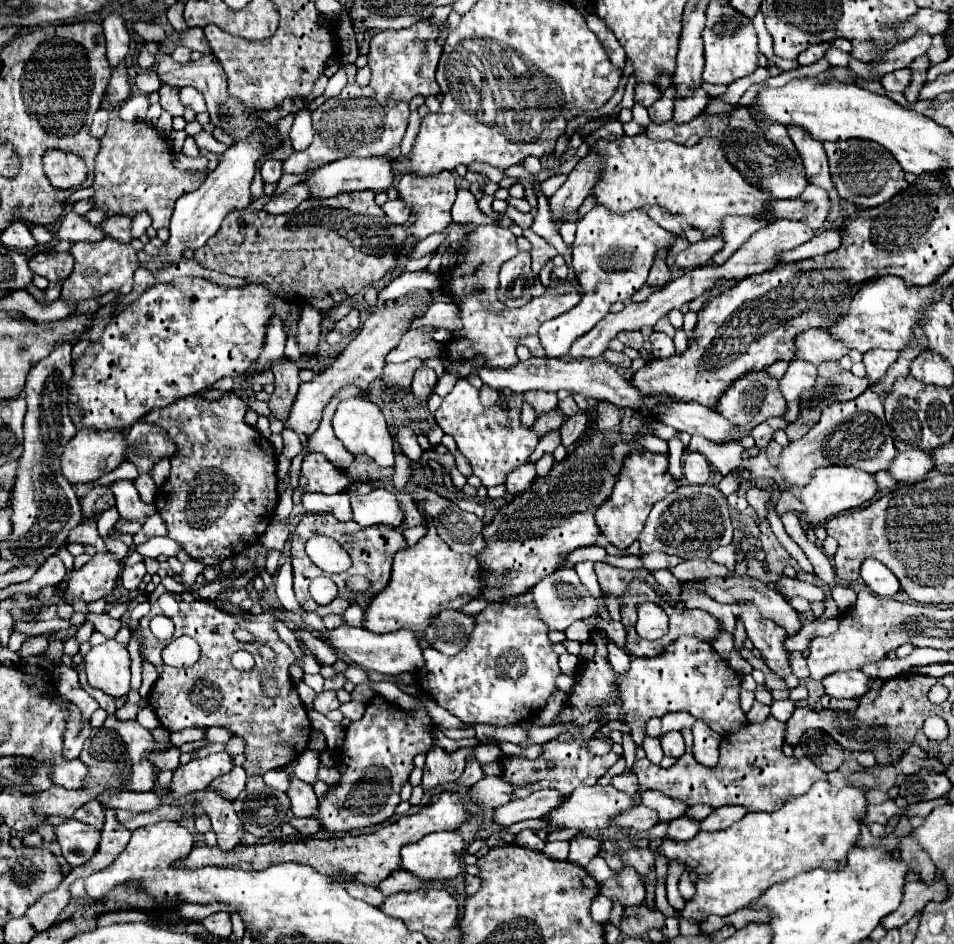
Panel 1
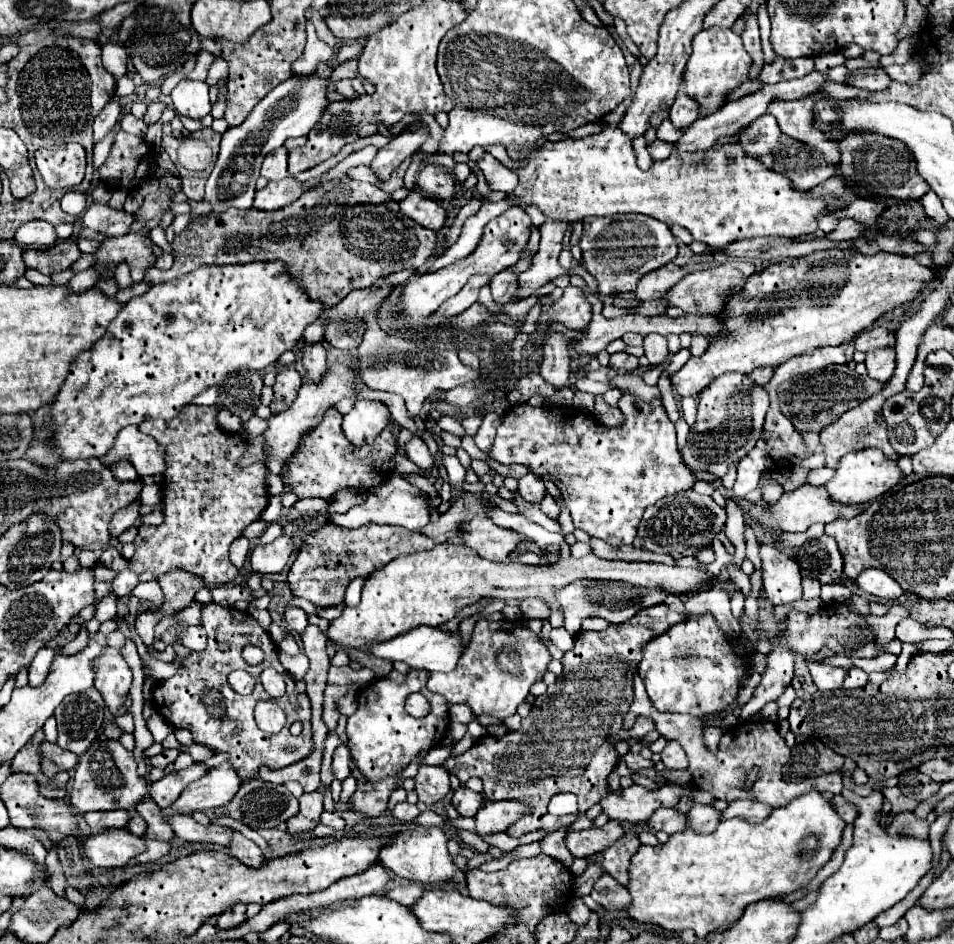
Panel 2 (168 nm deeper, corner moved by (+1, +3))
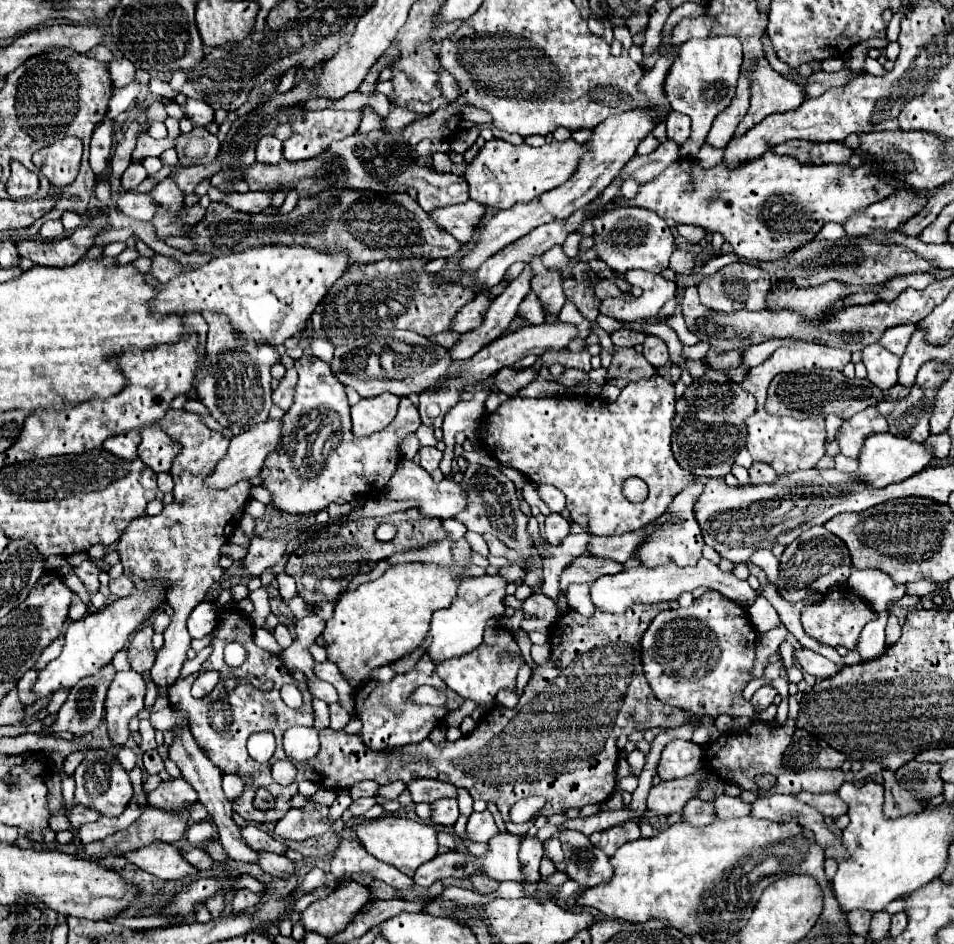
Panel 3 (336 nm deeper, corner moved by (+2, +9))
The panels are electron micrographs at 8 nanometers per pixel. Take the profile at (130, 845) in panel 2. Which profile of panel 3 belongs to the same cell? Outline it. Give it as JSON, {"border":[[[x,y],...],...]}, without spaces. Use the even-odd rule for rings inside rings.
{"border":[[[155,842],[147,848],[129,852],[125,854],[125,858],[131,860],[141,870],[155,874],[163,880],[179,880],[195,876],[199,872],[199,868],[189,864],[173,844],[163,844],[163,842]]]}

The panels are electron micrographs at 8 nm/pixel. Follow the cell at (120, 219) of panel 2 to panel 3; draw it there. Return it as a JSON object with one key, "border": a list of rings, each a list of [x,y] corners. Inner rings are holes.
{"border":[[[125,192],[117,200],[117,210],[125,216],[139,218],[139,220],[151,220],[157,212],[157,202],[151,198],[151,194],[137,194],[137,192]]]}

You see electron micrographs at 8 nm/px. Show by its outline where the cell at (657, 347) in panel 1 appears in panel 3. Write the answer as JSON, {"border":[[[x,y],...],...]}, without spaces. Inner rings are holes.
{"border":[[[647,336],[643,344],[643,356],[653,364],[653,366],[665,366],[669,362],[669,352],[667,346],[661,338],[657,336]]]}

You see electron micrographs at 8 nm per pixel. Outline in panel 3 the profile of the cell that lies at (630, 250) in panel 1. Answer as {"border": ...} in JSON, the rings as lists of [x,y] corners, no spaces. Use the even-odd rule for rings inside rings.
{"border":[[[617,206],[605,214],[597,214],[593,220],[595,226],[595,250],[603,262],[607,262],[613,272],[625,276],[629,270],[647,270],[647,272],[661,272],[669,266],[669,256],[673,252],[673,234],[665,220],[657,214],[635,208],[635,206]]]}

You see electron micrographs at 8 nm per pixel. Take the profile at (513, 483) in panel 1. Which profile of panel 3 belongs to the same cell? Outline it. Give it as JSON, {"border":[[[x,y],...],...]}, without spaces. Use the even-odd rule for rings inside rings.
{"border":[[[539,486],[537,488],[541,500],[551,508],[551,512],[561,512],[565,508],[565,494],[561,494],[553,486]]]}

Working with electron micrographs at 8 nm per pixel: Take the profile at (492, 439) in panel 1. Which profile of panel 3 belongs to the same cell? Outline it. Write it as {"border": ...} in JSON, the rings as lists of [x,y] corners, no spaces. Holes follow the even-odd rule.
{"border":[[[653,376],[651,380],[639,380],[639,382],[631,382],[629,386],[625,386],[619,394],[619,398],[615,402],[603,402],[599,398],[593,398],[593,396],[571,396],[571,398],[565,398],[565,396],[547,396],[547,398],[511,398],[511,400],[505,400],[495,412],[491,412],[491,416],[487,416],[487,450],[499,460],[499,464],[507,466],[507,468],[515,468],[519,472],[523,472],[533,484],[551,484],[555,488],[559,488],[565,496],[567,496],[567,510],[571,512],[571,518],[573,522],[577,524],[583,524],[583,526],[589,526],[593,534],[599,534],[599,536],[615,536],[615,534],[627,534],[627,532],[633,532],[633,530],[639,530],[643,528],[645,524],[657,520],[665,510],[667,506],[671,504],[673,496],[679,494],[685,486],[689,486],[693,482],[693,474],[689,474],[687,470],[683,470],[677,460],[673,458],[671,454],[671,420],[675,416],[675,386],[673,382],[665,380],[663,376]],[[629,476],[639,476],[641,480],[647,482],[649,486],[649,496],[645,502],[641,504],[633,504],[629,502],[623,492],[621,492],[621,486],[623,482],[629,478]]]}

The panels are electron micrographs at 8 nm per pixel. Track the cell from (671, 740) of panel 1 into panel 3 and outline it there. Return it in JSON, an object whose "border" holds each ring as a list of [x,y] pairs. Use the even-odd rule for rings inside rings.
{"border":[[[671,740],[659,760],[659,778],[663,782],[683,778],[689,774],[695,774],[699,768],[703,768],[703,750],[685,740]]]}

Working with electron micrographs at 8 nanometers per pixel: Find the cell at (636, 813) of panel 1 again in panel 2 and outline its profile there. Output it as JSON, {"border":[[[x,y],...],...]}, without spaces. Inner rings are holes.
{"border":[[[658,808],[658,812],[654,812],[646,824],[654,832],[664,830],[668,834],[674,834],[686,828],[686,814],[680,814],[672,808]]]}

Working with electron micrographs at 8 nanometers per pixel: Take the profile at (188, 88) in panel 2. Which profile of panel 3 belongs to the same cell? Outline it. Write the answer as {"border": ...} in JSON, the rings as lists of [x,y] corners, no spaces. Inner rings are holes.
{"border":[[[189,98],[187,104],[185,104],[185,114],[187,118],[199,126],[199,128],[205,128],[207,124],[213,122],[213,116],[215,116],[215,110],[203,102],[203,100],[195,100],[195,98]]]}

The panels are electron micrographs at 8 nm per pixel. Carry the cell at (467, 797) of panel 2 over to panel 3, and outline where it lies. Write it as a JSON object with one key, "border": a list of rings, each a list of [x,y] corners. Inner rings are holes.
{"border":[[[441,798],[437,802],[431,804],[431,820],[433,824],[441,824],[441,826],[453,826],[459,818],[459,808],[457,808],[457,800],[451,798]]]}

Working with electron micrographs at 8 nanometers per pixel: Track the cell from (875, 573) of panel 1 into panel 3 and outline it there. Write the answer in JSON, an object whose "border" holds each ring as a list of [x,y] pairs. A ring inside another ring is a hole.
{"border":[[[853,568],[847,586],[853,592],[857,592],[861,598],[865,598],[865,602],[869,602],[875,612],[887,610],[887,602],[897,600],[905,594],[905,586],[895,584],[881,570],[857,570],[857,568]]]}

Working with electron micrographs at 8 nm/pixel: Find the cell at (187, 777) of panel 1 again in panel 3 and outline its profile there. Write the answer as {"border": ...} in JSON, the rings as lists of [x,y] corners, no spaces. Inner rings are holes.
{"border":[[[183,778],[161,782],[149,794],[149,806],[155,806],[167,812],[181,812],[185,806],[195,804],[195,802],[197,802],[197,792]]]}

